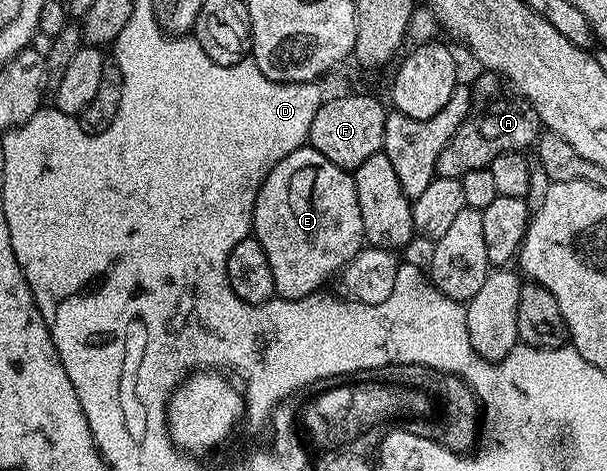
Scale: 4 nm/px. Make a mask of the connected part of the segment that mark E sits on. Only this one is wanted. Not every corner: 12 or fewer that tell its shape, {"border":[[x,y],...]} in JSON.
{"border":[[309,144],[268,172],[252,237],[309,298],[364,248],[351,171]]}

